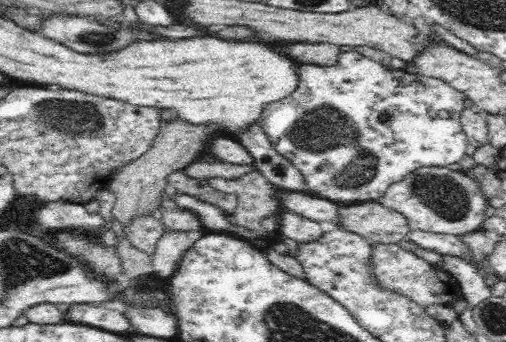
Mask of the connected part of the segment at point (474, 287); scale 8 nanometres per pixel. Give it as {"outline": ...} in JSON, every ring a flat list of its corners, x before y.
{"outline":[[443,255,443,268,458,282,463,298,470,307,479,305,490,296,484,279,476,271,476,267,450,255]]}

